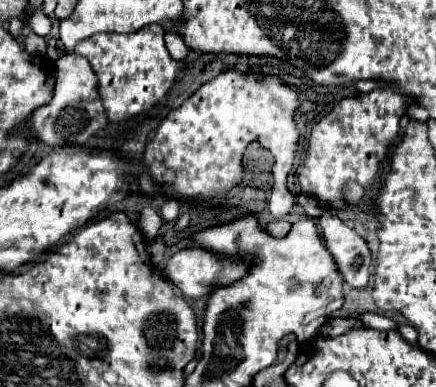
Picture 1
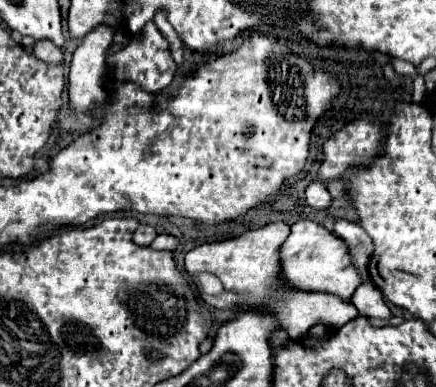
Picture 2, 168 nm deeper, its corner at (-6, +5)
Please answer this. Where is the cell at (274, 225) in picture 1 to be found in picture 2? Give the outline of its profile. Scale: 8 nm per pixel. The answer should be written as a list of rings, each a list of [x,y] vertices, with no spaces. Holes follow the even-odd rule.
[[[270,222],[262,228],[256,228],[252,232],[246,232],[238,238],[222,240],[222,242],[206,242],[196,246],[194,250],[186,252],[184,258],[184,268],[188,276],[192,278],[194,284],[198,284],[198,272],[212,272],[216,274],[224,288],[226,288],[226,302],[220,302],[220,298],[214,296],[204,296],[204,302],[214,306],[214,308],[228,308],[228,310],[238,310],[238,308],[266,308],[276,318],[280,320],[280,326],[294,338],[302,338],[308,334],[308,330],[322,322],[328,326],[344,326],[346,322],[354,320],[358,316],[358,310],[354,304],[338,300],[336,296],[330,294],[304,294],[304,292],[286,292],[282,284],[278,282],[278,248],[282,242],[288,238],[290,226],[284,222]],[[236,294],[236,296],[228,296]]]

